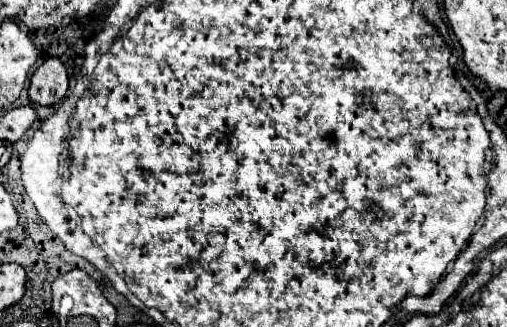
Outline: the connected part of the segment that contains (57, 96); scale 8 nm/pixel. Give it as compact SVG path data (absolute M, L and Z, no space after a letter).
M49 58L31 76L29 100L39 106L51 106L65 96L67 88L69 88L69 76L63 62L59 58Z

